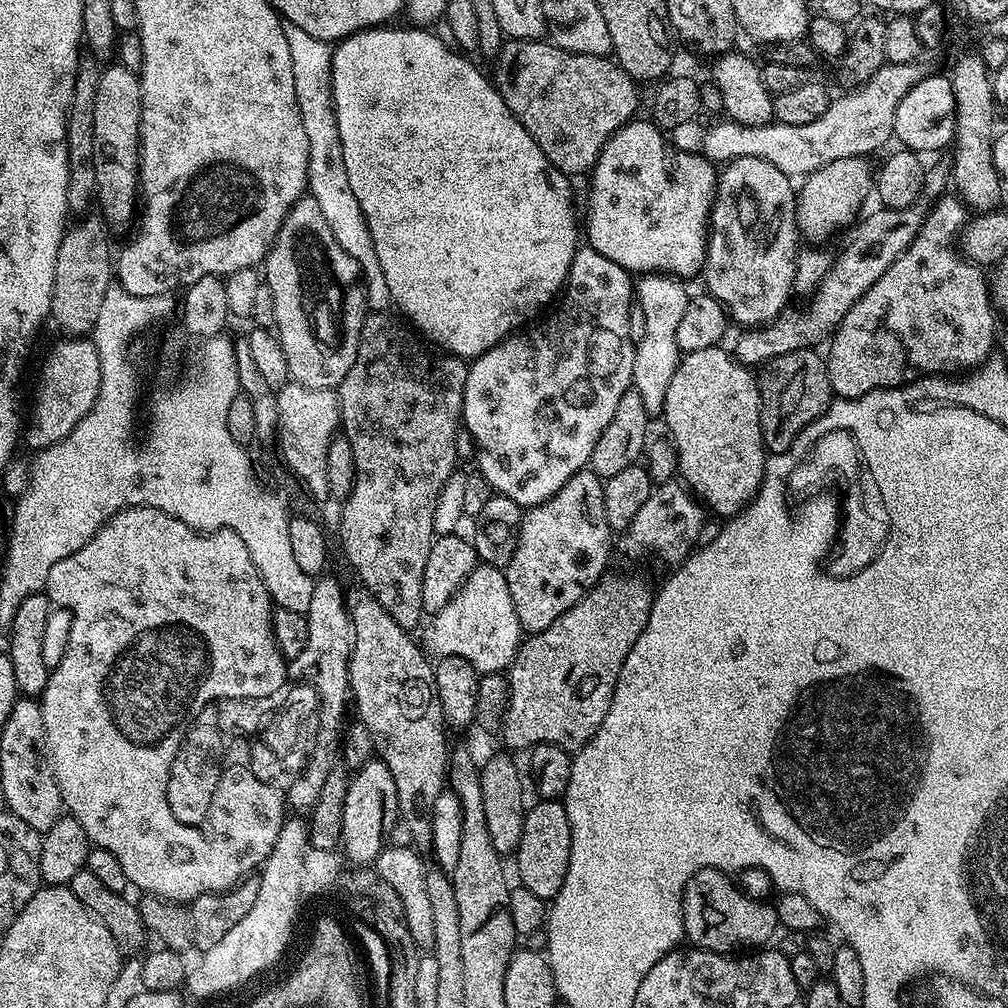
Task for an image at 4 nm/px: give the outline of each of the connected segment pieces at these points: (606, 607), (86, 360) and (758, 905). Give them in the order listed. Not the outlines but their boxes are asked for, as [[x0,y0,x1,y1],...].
[[502,574,653,750],[25,338,102,450],[682,868,778,954]]

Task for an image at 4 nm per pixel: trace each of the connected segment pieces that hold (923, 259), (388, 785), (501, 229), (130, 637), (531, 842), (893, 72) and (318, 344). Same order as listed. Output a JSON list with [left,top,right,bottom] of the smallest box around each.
[[826,194,998,400],[340,758,398,866],[332,26,578,358],[40,508,286,902],[514,799,572,901],[703,62,925,178],[262,194,366,388]]

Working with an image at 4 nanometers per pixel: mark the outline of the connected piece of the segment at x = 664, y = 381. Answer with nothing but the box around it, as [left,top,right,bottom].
[630,274,690,414]

